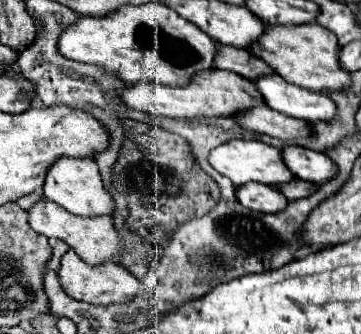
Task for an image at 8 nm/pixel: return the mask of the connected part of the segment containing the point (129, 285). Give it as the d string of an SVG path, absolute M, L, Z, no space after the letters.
M68 250L62 256L62 266L58 270L58 276L60 276L60 284L68 296L88 302L88 304L98 304L98 306L130 302L144 290L142 282L138 278L134 278L126 268L116 266L116 264L102 264L100 268L92 268L92 266L84 264L80 258L76 258L76 254L72 250Z

